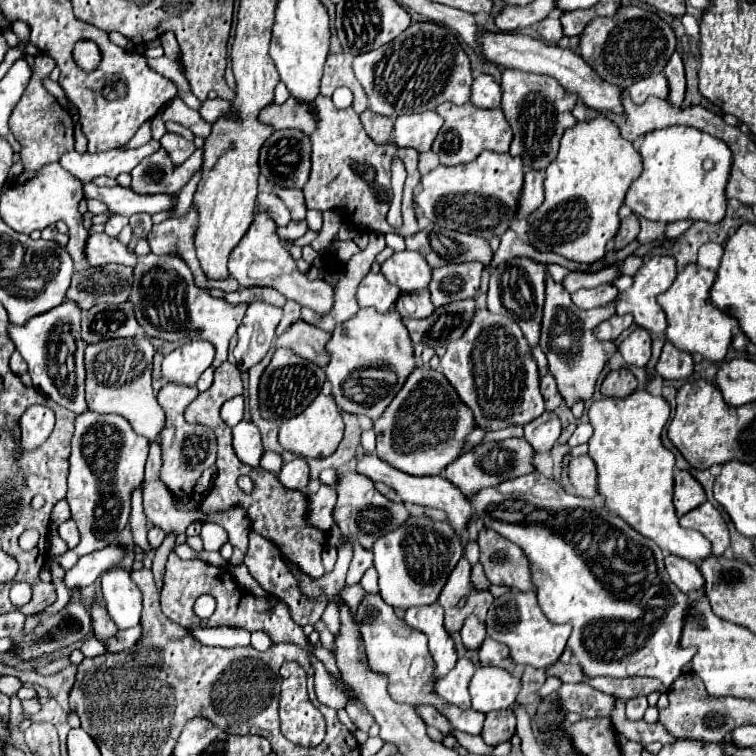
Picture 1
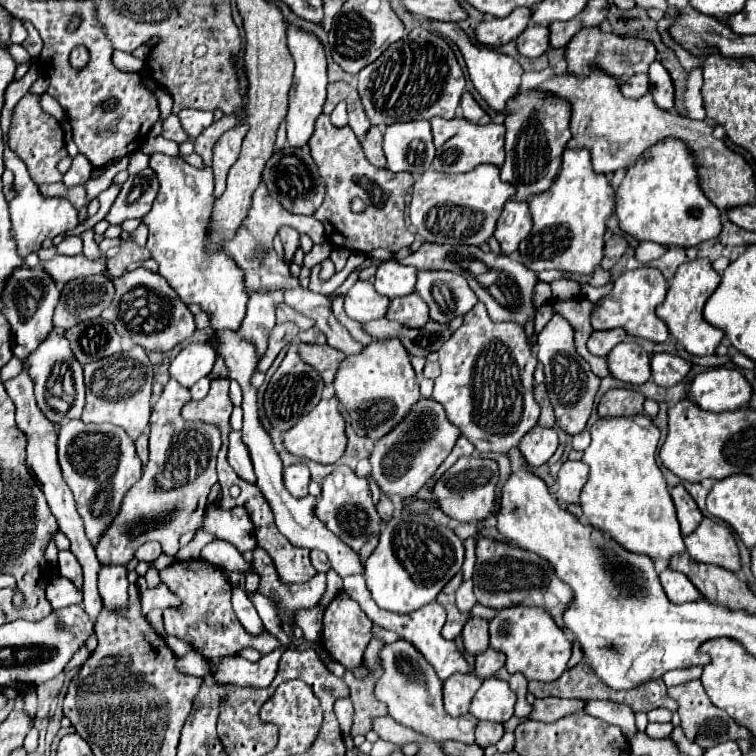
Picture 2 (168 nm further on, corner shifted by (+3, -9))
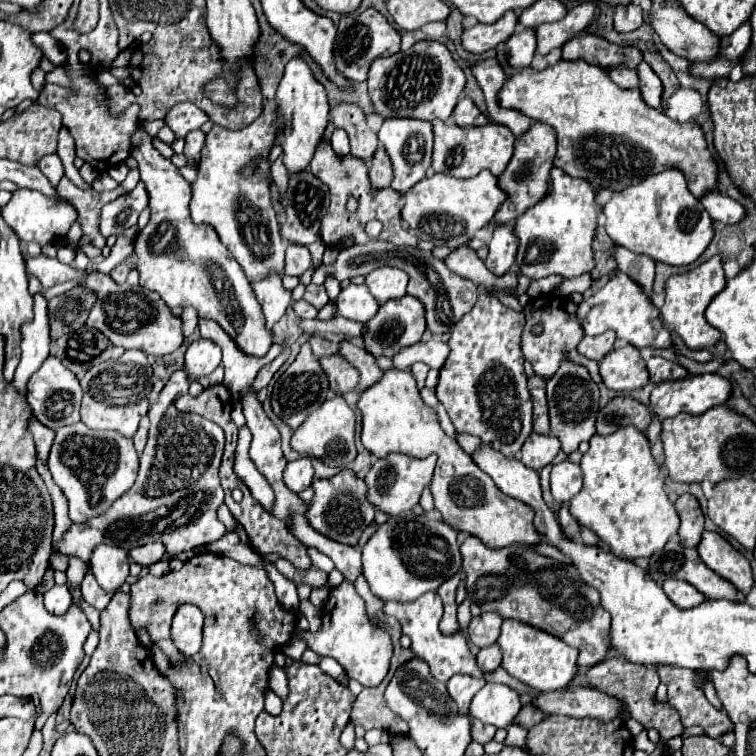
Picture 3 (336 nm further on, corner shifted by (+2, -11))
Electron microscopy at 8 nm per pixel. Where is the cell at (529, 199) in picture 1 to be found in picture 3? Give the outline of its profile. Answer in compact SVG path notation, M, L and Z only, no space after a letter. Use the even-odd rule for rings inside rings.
M513 223L497 225L493 229L493 239L489 243L489 255L485 259L487 269L493 271L495 275L503 275L505 271L509 271L509 267L515 263L517 245L519 245L519 239L515 235Z

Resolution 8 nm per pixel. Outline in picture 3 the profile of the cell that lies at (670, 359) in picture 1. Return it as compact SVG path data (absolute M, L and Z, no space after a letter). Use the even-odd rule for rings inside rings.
M651 357L647 361L649 377L653 383L663 383L663 381L675 381L687 377L687 369L681 367L677 361L667 361L663 357Z

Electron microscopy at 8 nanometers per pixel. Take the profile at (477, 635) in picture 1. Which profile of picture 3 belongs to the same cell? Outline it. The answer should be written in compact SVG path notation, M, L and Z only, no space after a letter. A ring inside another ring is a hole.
M481 613L479 617L473 617L469 623L469 641L475 647L489 647L499 637L501 617L497 613Z

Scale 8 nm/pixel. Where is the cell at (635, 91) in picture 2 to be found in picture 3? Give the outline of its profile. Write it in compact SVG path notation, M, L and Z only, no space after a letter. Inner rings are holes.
M615 67L615 69L609 69L609 77L611 77L621 89L635 89L635 87L639 87L639 73L637 73L635 69Z

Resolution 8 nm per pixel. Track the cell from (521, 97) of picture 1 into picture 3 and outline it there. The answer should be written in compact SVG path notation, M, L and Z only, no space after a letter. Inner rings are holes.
M535 121L531 125L529 131L525 131L523 135L519 135L515 139L515 151L513 157L507 165L507 169L499 175L499 187L507 193L505 203L501 205L501 209L495 215L495 223L509 223L515 221L519 215L523 215L531 205L535 205L539 199L543 199L543 195L547 195L549 191L549 171L553 167L553 159L555 159L555 151L557 151L557 135L553 127L547 127L547 123L539 123Z

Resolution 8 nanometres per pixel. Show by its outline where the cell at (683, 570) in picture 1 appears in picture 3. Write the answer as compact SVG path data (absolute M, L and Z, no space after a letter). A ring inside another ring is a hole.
M667 579L663 583L663 591L679 609L691 609L705 601L701 591L697 591L687 581L679 581L679 579Z

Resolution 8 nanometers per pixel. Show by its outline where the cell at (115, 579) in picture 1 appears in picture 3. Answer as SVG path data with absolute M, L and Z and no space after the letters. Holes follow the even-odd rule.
M97 545L91 555L91 569L97 583L107 591L115 593L129 575L127 551L115 545Z

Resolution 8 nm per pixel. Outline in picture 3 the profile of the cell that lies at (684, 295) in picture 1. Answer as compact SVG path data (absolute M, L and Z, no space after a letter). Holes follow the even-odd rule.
M715 255L709 261L681 273L681 275L671 275L671 279L665 285L665 305L661 307L661 319L683 339L683 343L689 349L711 349L721 333L711 327L705 319L705 309L711 303L711 299L725 287L725 275L721 267L721 257Z

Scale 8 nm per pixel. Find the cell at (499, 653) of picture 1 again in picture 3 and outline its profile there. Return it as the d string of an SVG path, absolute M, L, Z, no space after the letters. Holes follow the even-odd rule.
M497 645L481 649L477 653L477 665L483 673L493 673L501 665L501 649Z

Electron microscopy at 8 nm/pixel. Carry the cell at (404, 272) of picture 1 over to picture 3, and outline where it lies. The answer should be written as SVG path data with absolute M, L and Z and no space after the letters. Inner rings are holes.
M379 267L367 275L365 285L373 293L373 297L379 303L385 303L395 297L403 297L407 291L409 275L405 271L399 271L397 267Z

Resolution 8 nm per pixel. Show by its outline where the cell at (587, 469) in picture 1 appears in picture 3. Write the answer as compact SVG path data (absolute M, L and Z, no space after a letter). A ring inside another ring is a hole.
M563 461L553 465L551 471L551 493L559 503L569 503L573 495L577 495L583 487L583 473L579 465L571 461Z

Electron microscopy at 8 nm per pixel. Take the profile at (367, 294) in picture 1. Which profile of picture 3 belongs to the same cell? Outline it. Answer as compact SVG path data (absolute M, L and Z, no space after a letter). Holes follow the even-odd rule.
M353 283L341 289L337 307L339 307L339 315L361 323L367 323L367 319L373 319L379 311L379 303L371 295L371 291L365 285L353 285Z

